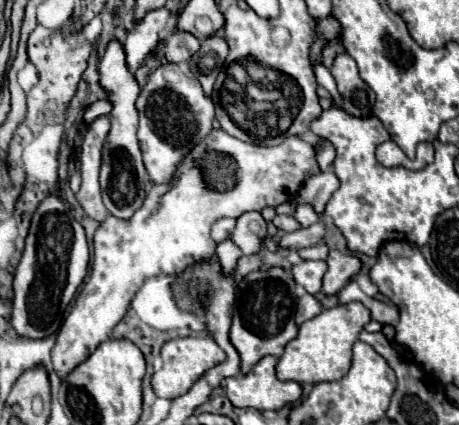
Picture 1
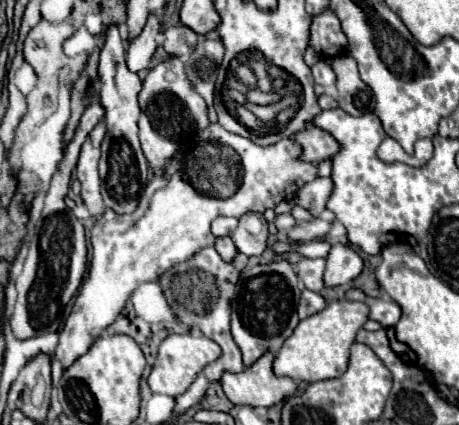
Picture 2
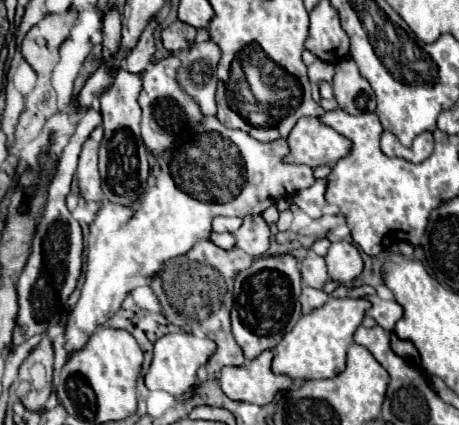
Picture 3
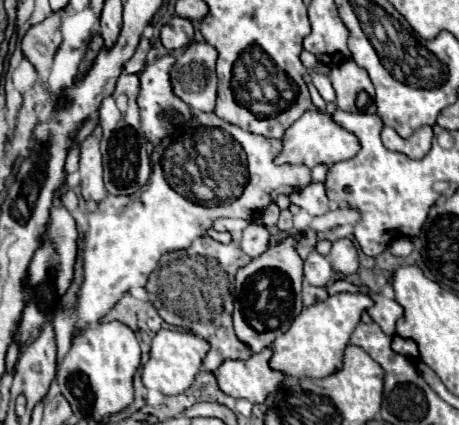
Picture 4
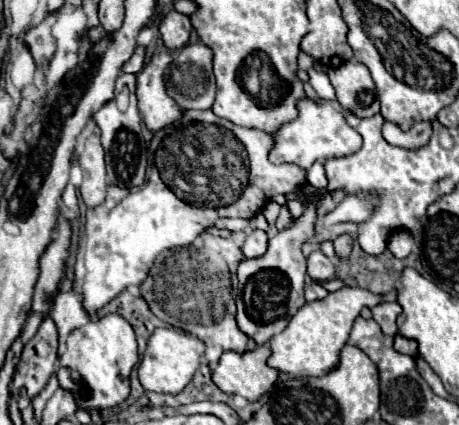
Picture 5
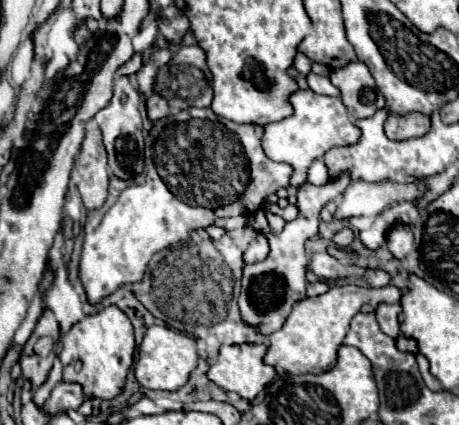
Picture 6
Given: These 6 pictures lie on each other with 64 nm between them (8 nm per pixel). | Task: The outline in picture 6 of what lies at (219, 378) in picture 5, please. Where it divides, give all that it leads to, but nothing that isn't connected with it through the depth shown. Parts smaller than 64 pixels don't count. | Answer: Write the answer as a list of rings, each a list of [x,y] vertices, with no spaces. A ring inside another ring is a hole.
[[[264,344],[224,346],[220,356],[208,370],[208,378],[226,392],[238,392],[246,400],[254,400],[276,376],[272,366],[264,364]]]

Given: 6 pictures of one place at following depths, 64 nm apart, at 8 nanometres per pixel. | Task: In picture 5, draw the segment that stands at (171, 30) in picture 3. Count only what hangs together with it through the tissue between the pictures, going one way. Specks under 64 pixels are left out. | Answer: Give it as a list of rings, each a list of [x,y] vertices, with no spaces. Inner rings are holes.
[[[172,10],[160,24],[160,34],[164,40],[164,46],[170,50],[178,50],[182,48],[192,32],[192,24],[190,18],[184,14],[178,14],[176,10]]]

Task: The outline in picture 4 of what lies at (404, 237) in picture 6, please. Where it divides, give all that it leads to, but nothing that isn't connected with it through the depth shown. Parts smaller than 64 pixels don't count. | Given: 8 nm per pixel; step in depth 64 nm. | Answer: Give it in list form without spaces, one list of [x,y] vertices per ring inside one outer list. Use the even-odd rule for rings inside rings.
[[[400,238],[400,240],[396,240],[396,242],[392,242],[390,244],[390,252],[394,254],[394,256],[398,256],[398,258],[406,258],[410,252],[412,252],[412,242],[408,240],[408,238]]]

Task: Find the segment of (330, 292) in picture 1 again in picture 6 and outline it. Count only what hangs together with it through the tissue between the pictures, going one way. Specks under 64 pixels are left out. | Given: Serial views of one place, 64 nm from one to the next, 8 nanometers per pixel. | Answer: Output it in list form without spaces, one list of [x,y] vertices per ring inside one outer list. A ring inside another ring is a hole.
[[[342,228],[334,238],[332,238],[332,242],[338,246],[338,248],[348,248],[350,244],[352,244],[352,240],[354,240],[354,234],[352,234],[352,230],[348,230],[348,228]]]

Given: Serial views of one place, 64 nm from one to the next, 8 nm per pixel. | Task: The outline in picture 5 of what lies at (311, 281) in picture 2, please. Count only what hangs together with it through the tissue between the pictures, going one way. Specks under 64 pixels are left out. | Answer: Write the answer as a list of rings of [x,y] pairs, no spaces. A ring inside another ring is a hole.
[[[320,250],[312,252],[308,256],[308,276],[314,282],[324,282],[324,280],[334,278],[334,264],[332,264],[332,260],[326,258]]]

